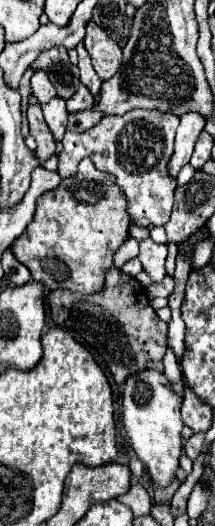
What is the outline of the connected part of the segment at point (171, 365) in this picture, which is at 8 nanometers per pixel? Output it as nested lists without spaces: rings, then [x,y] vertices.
[[[167,349],[165,357],[163,357],[163,365],[165,365],[167,379],[169,379],[171,385],[173,385],[173,391],[183,397],[183,389],[185,389],[185,387],[183,387],[183,379],[181,379],[181,369],[179,369],[177,357],[175,357],[175,353],[173,353],[171,349]]]

